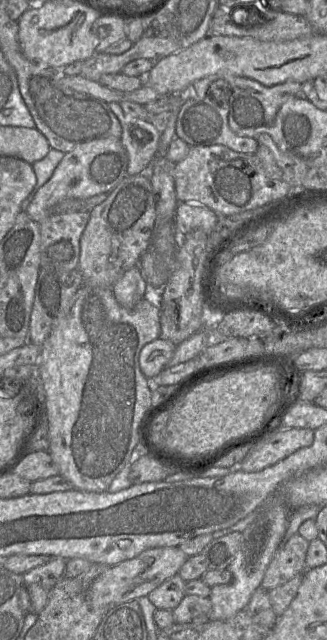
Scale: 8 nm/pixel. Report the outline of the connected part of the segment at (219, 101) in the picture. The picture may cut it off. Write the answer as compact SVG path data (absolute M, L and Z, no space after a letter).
M217 79L210 84L204 98L185 100L176 119L176 137L184 140L190 147L224 145L235 152L255 154L259 147L257 139L239 136L228 125L231 95L231 85L228 85L224 79Z

